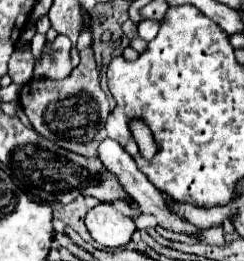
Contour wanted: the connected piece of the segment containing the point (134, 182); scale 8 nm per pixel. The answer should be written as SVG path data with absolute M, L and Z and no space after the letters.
M112 139L102 141L102 145L100 145L100 149L98 149L98 157L102 159L104 167L106 167L110 173L114 173L114 175L118 177L118 181L124 185L124 189L134 197L134 201L138 203L140 211L142 211L142 213L148 213L148 215L154 215L160 227L170 229L170 231L176 231L176 233L184 233L184 235L190 235L190 237L200 237L200 235L202 235L204 229L198 229L198 227L186 223L186 219L178 217L178 215L168 207L166 195L162 195L162 193L146 179L146 175L142 175L142 171L138 171L134 159L132 159L116 141L112 141Z

